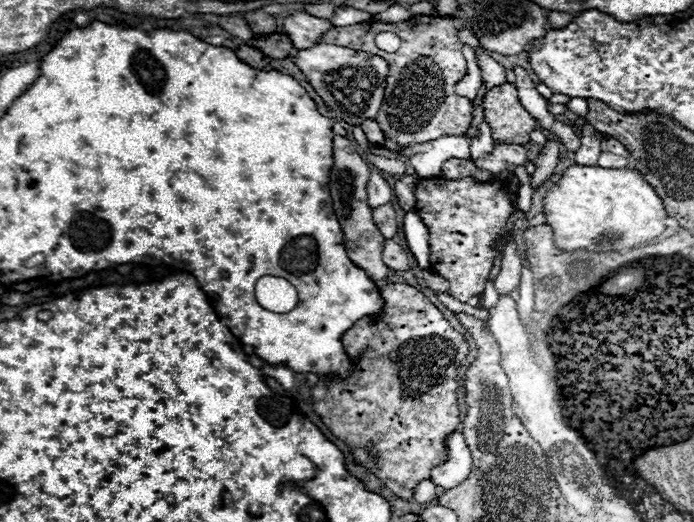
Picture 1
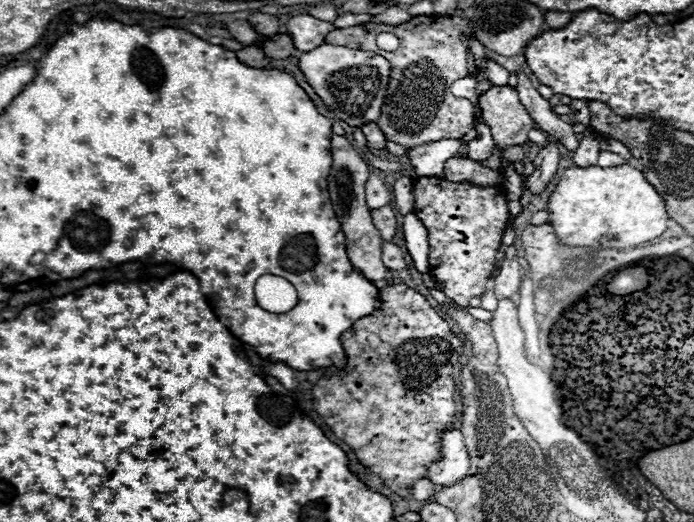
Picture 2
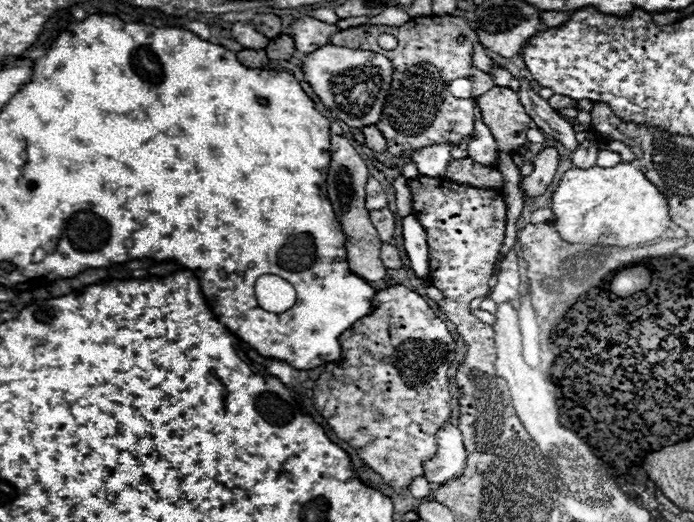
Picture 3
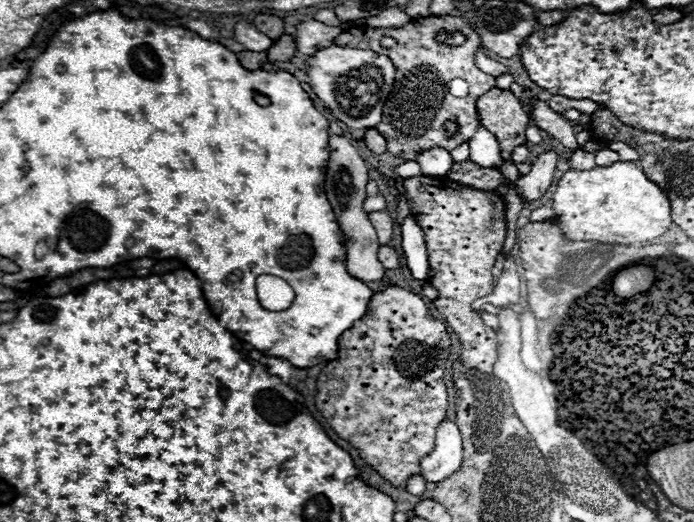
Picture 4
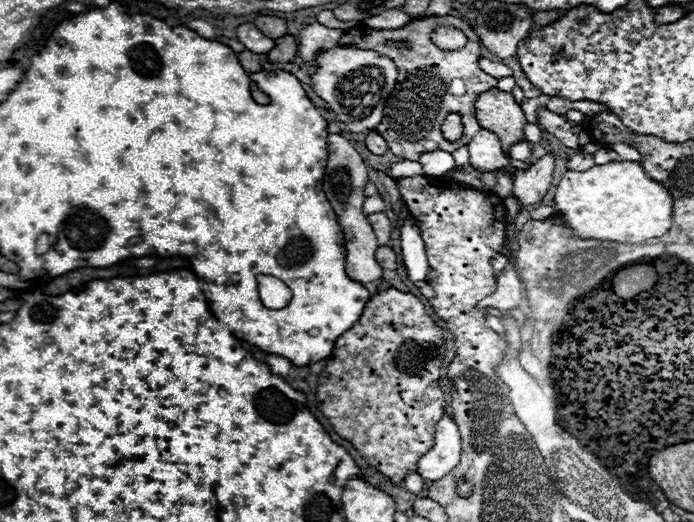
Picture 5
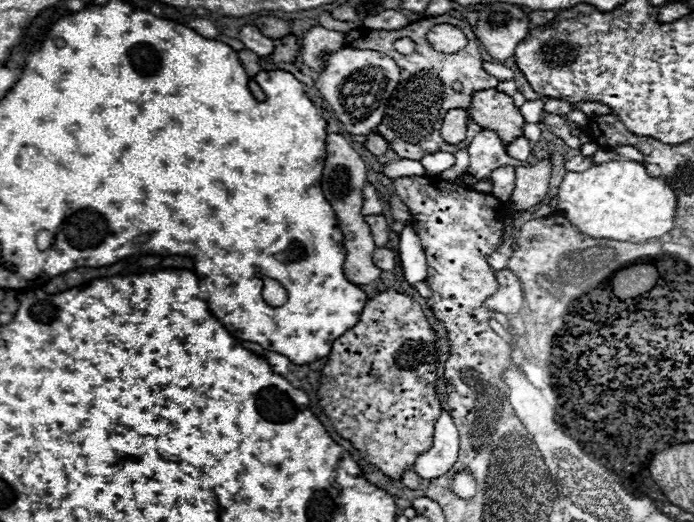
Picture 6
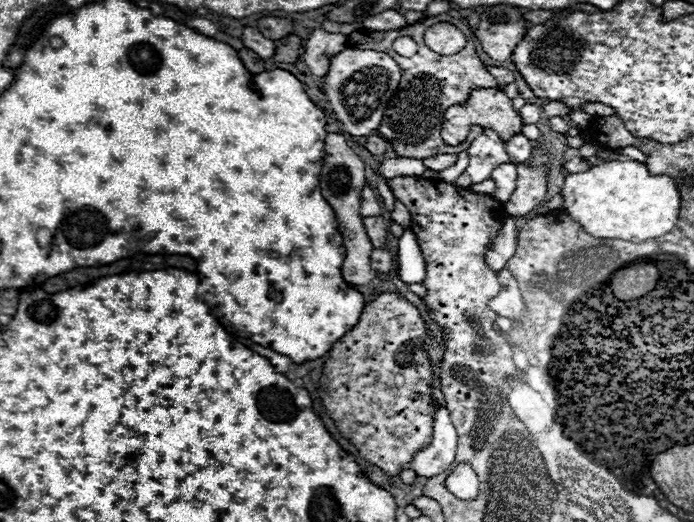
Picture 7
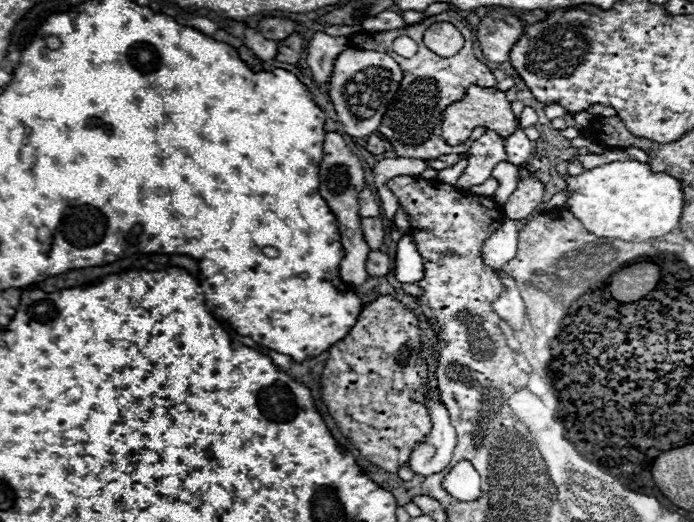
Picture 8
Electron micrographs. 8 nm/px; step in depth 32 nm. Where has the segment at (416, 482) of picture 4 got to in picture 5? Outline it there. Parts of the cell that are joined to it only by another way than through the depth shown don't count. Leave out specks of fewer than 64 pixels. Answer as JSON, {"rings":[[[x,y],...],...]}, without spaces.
{"rings":[[[414,472],[414,474],[408,474],[406,476],[406,480],[404,480],[404,488],[408,490],[408,492],[412,492],[412,494],[418,494],[418,492],[422,492],[422,488],[424,488],[424,480]]]}

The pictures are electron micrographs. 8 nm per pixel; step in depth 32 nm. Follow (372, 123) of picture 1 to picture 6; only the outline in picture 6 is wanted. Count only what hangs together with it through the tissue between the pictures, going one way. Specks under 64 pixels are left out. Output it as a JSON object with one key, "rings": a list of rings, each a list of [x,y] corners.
{"rings":[[[372,132],[372,134],[368,134],[368,138],[366,138],[366,148],[368,148],[372,154],[382,156],[382,154],[388,150],[388,144],[386,144],[386,140],[384,140],[382,136],[378,136],[376,132]]]}

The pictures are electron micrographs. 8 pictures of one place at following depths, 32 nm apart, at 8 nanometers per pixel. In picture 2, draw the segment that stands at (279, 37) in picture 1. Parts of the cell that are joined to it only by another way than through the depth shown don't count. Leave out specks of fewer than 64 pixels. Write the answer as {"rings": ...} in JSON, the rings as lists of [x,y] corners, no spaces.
{"rings":[[[274,34],[270,38],[264,38],[260,48],[264,50],[264,54],[268,58],[276,58],[276,60],[290,58],[296,52],[294,42],[292,42],[292,38],[288,34]]]}

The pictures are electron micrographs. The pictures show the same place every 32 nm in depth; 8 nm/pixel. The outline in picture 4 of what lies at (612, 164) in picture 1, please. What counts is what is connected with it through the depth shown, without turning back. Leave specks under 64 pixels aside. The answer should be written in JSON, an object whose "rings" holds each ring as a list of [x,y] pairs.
{"rings":[[[598,150],[596,152],[596,164],[598,166],[610,166],[612,162],[618,162],[618,160],[620,160],[620,156],[612,150]]]}

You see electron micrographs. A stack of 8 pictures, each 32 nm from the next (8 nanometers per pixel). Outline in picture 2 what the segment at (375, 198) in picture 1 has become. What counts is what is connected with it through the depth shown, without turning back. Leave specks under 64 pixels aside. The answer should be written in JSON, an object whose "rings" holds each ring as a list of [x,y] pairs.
{"rings":[[[370,174],[370,178],[368,178],[366,202],[368,202],[370,208],[386,206],[390,202],[390,190],[388,190],[388,186],[382,182],[382,178],[378,174]]]}

